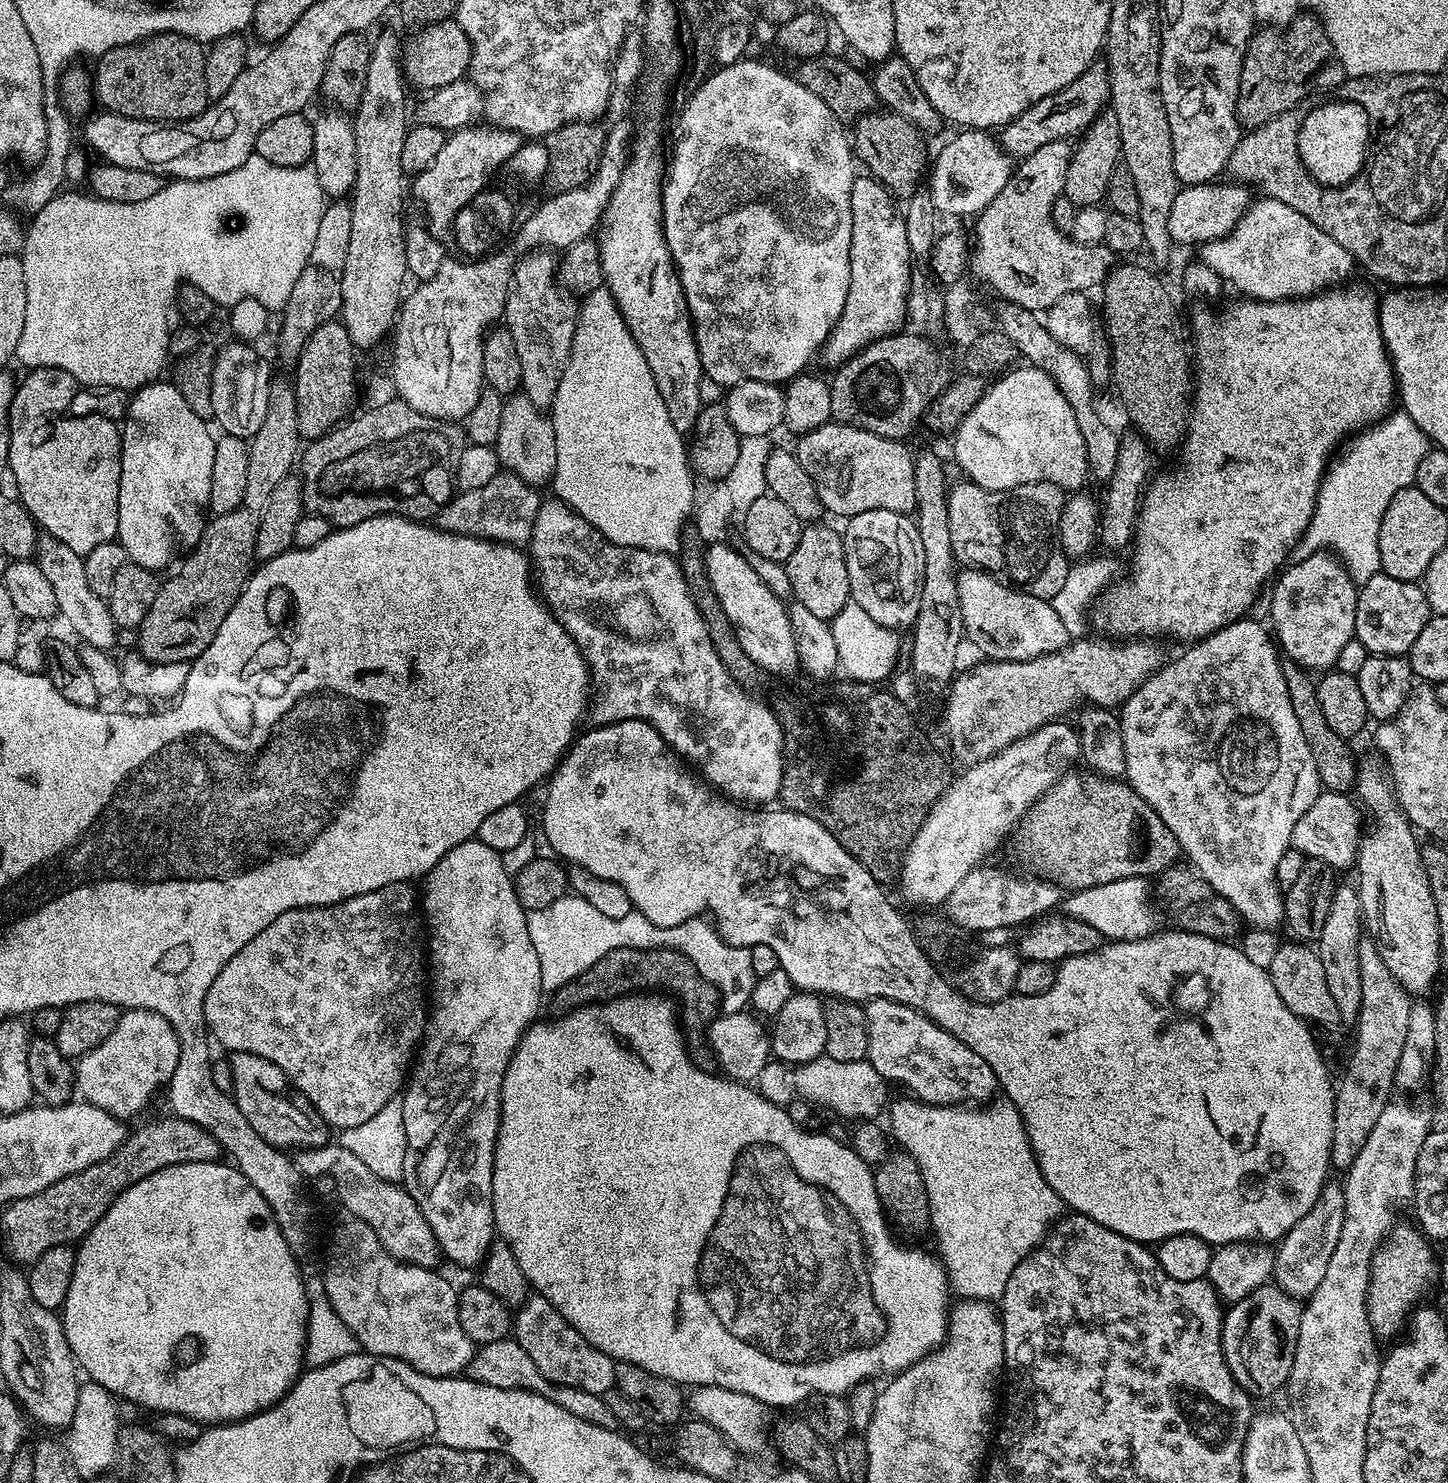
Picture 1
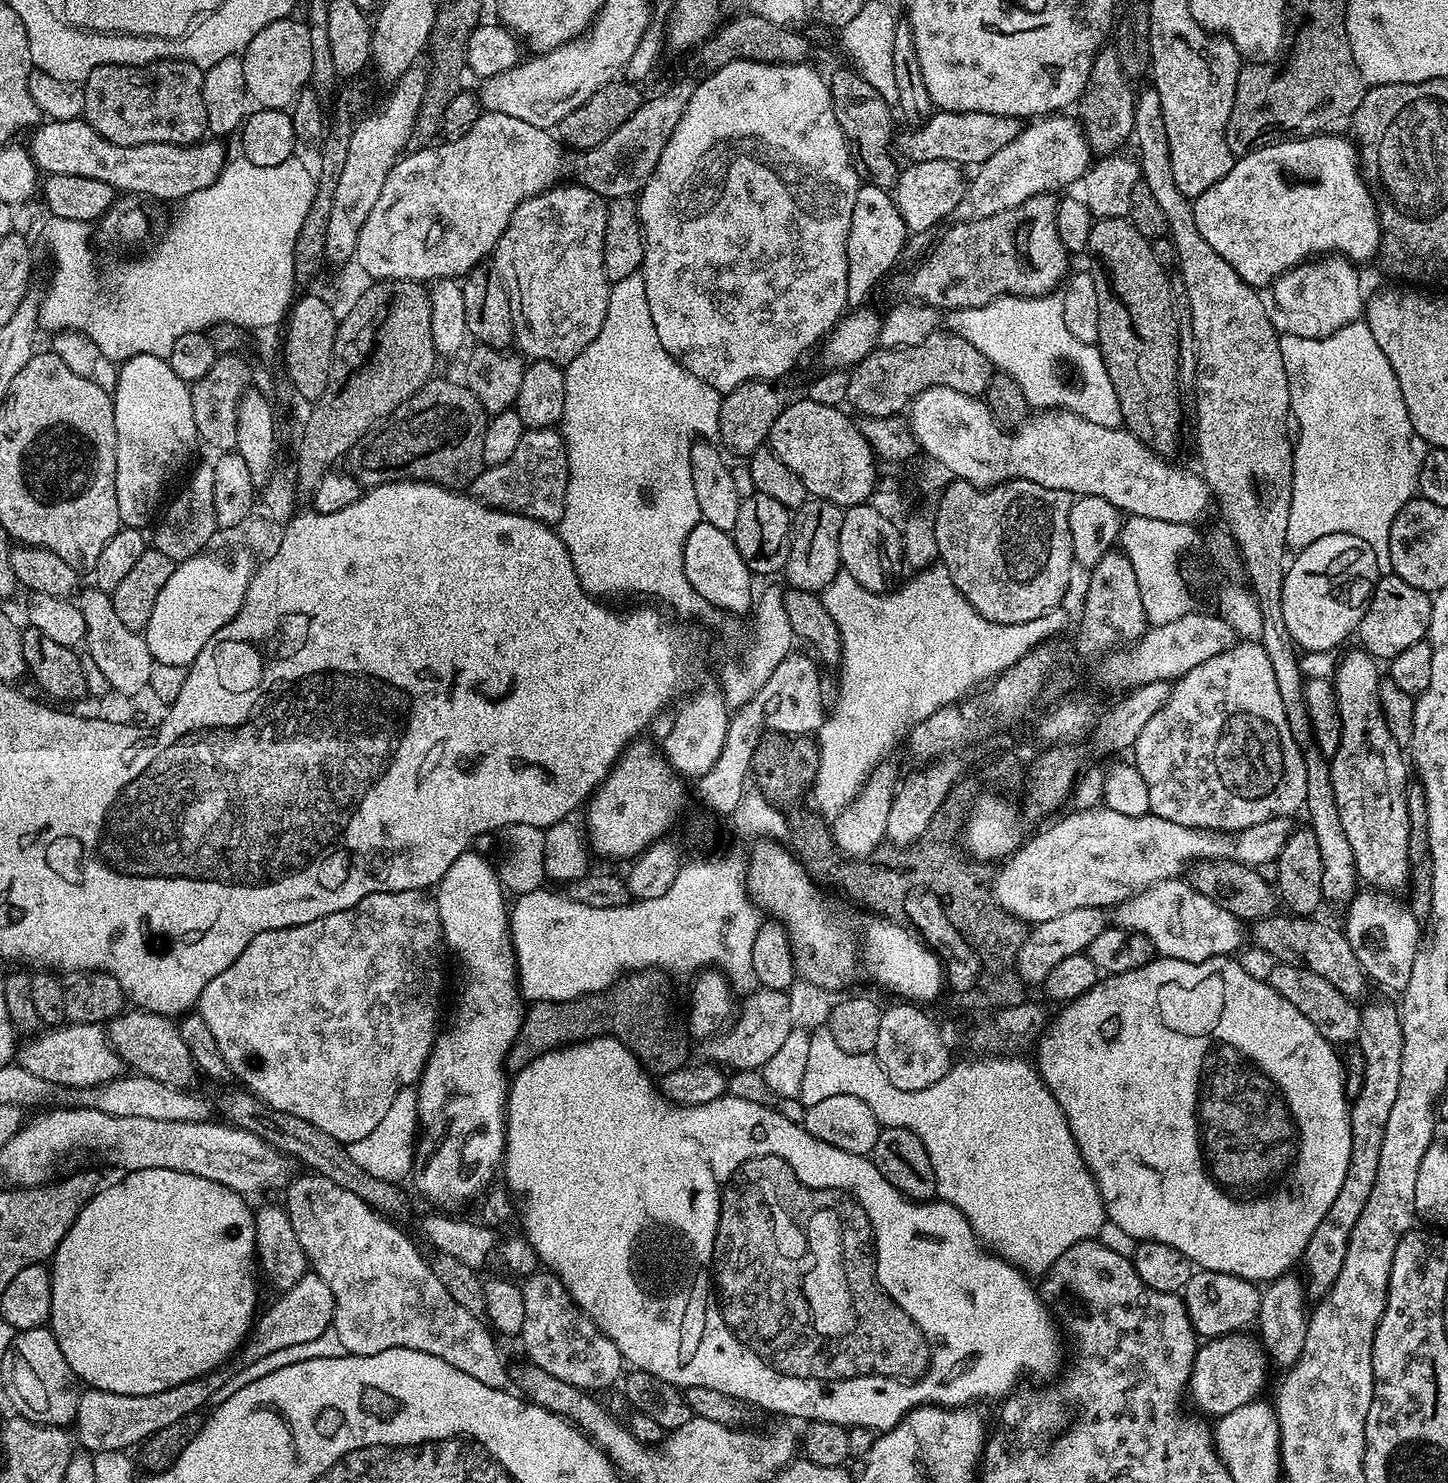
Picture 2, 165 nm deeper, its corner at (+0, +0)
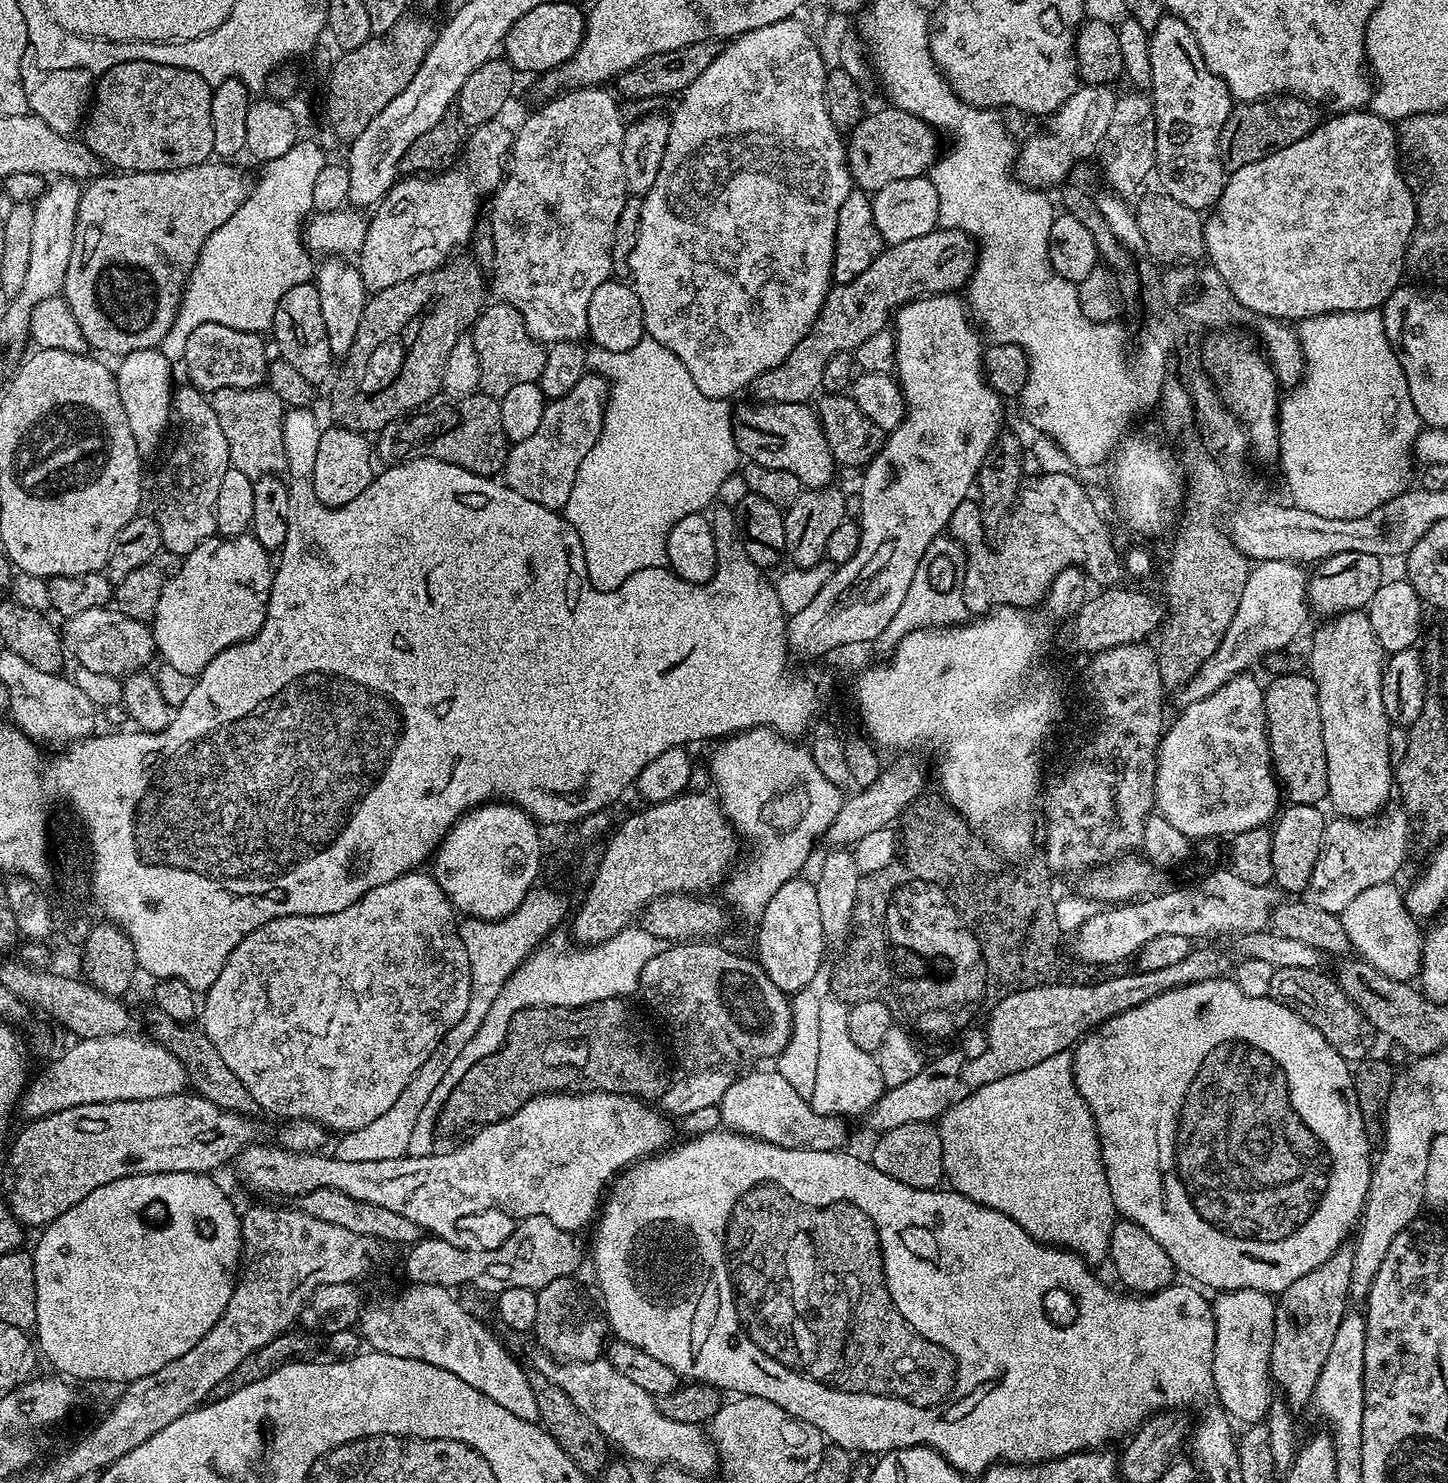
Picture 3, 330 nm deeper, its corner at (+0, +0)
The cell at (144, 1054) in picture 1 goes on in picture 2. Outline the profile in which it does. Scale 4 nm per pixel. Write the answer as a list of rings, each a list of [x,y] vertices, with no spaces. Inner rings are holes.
[[[68,1022],[63,1026],[49,1027],[25,1040],[28,1041],[17,1047],[15,1059],[30,1070],[30,1074],[38,1074],[38,1078],[46,1078],[51,1084],[65,1088],[93,1088],[121,1075],[120,1056],[112,1049],[107,1031],[99,1024]]]

